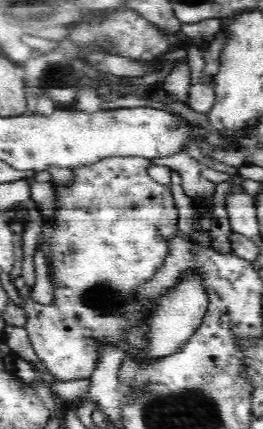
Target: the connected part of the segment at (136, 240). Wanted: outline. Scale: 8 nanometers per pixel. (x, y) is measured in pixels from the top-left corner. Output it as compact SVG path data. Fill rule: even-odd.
M109 155L98 158L90 163L81 163L69 167L71 178L61 182L49 176L47 178L53 191L53 216L51 218L44 217L43 226L39 228L39 235L35 240L35 250L43 256L45 266L47 266L47 274L53 286L53 299L49 304L40 304L30 299L25 300L24 309L27 311L26 330L31 340L31 344L37 356L43 360L48 372L48 379L70 381L79 378L91 378L93 374L100 368L103 362L106 349L115 348L117 350L124 349L129 343L130 337L139 331L149 318L149 310L151 304L147 302L141 295L141 286L153 282L166 268L168 259L172 256L172 245L177 239L179 233L179 210L173 198L173 186L165 184L165 182L157 182L149 176L148 168L152 159L142 156L133 155Z

